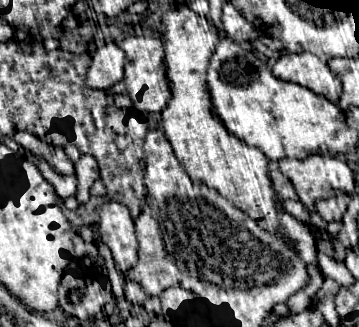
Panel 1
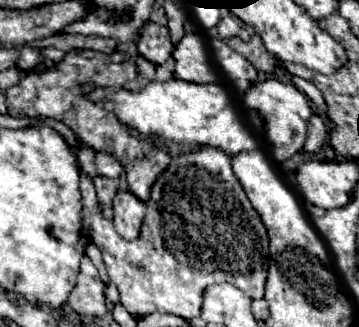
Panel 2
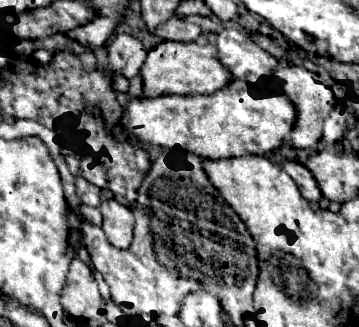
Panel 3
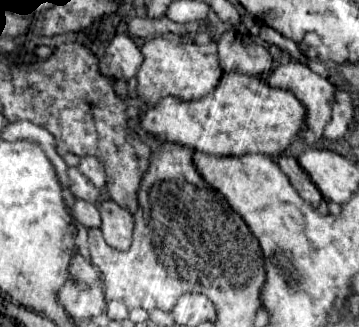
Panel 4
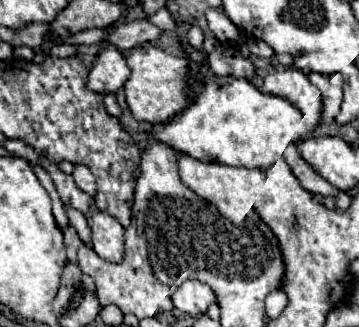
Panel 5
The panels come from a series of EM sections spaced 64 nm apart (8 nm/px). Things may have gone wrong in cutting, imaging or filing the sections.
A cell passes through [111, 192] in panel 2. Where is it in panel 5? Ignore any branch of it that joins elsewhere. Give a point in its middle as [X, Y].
[68, 190]

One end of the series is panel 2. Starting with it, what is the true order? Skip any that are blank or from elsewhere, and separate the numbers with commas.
2, 3, 4, 5, 1

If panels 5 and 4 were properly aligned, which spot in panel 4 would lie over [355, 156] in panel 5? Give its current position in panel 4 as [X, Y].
[347, 167]

